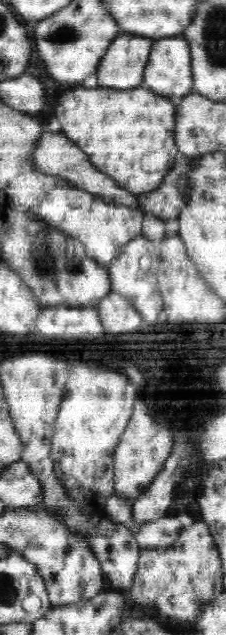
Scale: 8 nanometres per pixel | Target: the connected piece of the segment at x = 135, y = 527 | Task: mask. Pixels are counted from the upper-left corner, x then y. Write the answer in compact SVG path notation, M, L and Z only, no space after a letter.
M159 517L155 521L143 521L127 523L136 540L139 541L139 547L149 549L149 545L165 545L165 541L173 541L173 533L181 529L179 519L175 517Z

